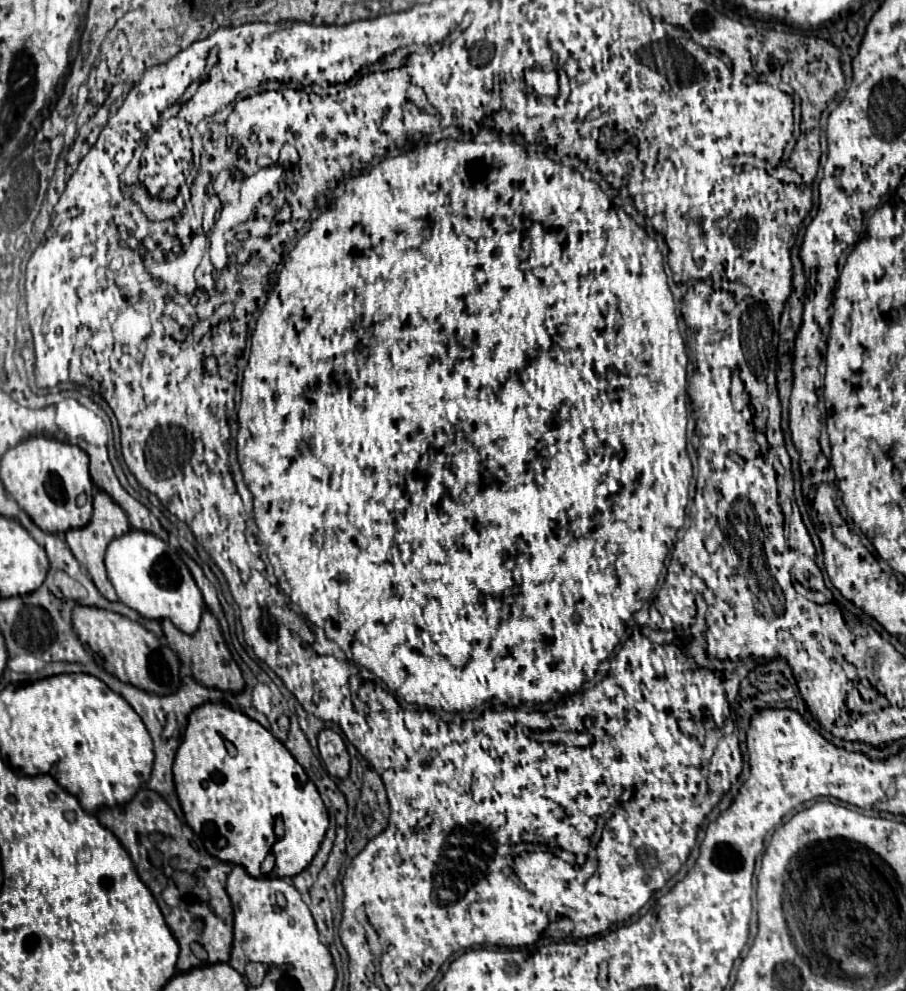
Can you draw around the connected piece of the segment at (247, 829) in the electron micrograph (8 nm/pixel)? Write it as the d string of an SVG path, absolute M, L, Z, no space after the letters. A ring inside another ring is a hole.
M203 703L203 707L195 707L195 711L191 711L183 741L175 755L173 781L185 821L195 833L199 833L205 849L225 863L245 867L251 877L261 877L259 865L269 851L273 851L277 859L273 875L293 877L301 873L315 857L329 825L329 815L317 787L285 745L263 725L225 703ZM277 817L285 823L283 839L277 839L273 833Z

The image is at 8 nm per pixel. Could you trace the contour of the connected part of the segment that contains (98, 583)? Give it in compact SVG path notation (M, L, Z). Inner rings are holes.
M97 491L95 497L93 497L93 515L91 515L91 521L89 521L85 527L69 529L69 531L65 533L67 545L69 545L69 549L73 551L75 559L87 569L87 573L89 573L89 577L93 579L93 583L95 583L95 587L99 589L99 593L101 593L103 597L107 597L109 601L115 601L117 595L115 595L113 585L111 585L109 579L107 579L105 565L103 565L103 555L105 555L107 545L109 545L115 537L119 537L119 535L123 535L123 533L127 533L127 531L129 531L129 521L127 521L125 511L123 511L105 491Z

